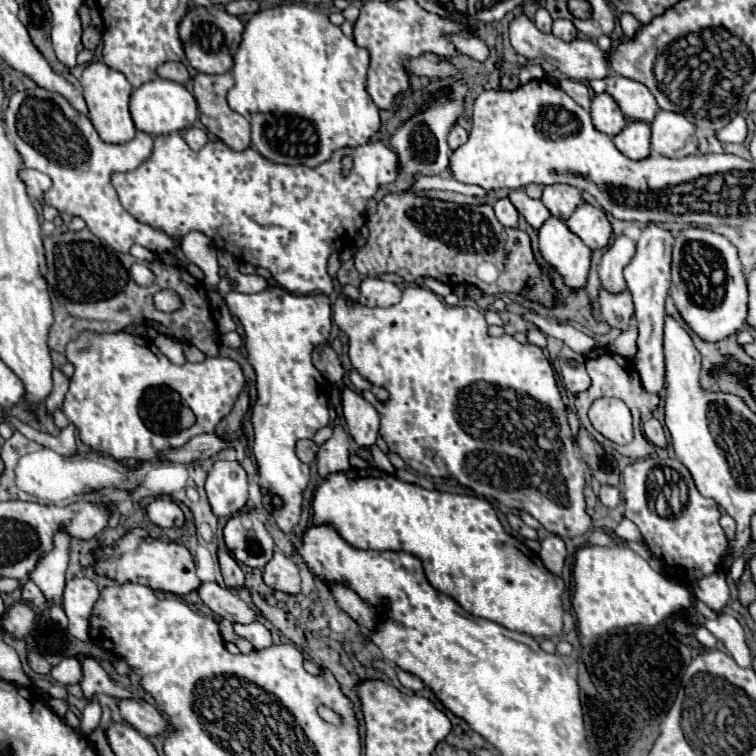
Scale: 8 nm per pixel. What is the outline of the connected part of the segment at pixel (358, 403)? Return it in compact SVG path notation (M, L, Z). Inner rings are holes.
M346 389L344 391L344 417L348 425L348 433L360 447L372 447L378 437L380 417L374 407L360 397L360 393Z

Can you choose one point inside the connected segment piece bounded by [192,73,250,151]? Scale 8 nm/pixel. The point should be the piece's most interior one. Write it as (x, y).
(210, 91)

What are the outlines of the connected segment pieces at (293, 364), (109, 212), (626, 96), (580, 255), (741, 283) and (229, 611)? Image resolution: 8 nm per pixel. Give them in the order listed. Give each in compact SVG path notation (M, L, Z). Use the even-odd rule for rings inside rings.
M270 287L268 291L246 295L238 291L230 291L224 297L230 313L240 319L246 331L246 349L252 369L256 373L256 393L258 399L252 405L252 429L254 429L254 443L252 453L258 465L258 485L262 493L262 507L266 509L268 517L284 531L292 531L292 527L300 521L302 513L302 493L310 481L310 467L296 457L294 445L300 437L314 437L314 433L328 425L328 381L322 373L312 365L310 357L312 351L328 341L330 325L332 325L332 307L326 295L296 295L282 287ZM272 497L282 501L280 507L272 505Z
M24 89L10 97L4 113L6 133L20 151L24 167L38 169L52 177L52 189L44 193L44 203L58 209L58 213L78 215L88 229L110 247L120 253L138 243L150 251L162 253L176 247L176 243L140 221L136 221L118 201L118 195L110 183L110 175L116 171L130 171L148 159L152 151L152 137L138 131L128 143L114 145L100 139L88 115L80 115L62 95L36 89Z
M610 75L608 79L590 81L590 87L596 93L608 93L618 103L620 111L632 121L646 121L650 123L656 113L658 105L654 95L638 81L632 81L622 75Z
M548 219L538 233L538 249L544 261L562 277L572 291L584 289L590 271L590 249L568 231L560 219Z
M688 227L680 231L672 251L670 297L682 321L702 341L716 343L740 331L748 315L748 289L736 247L710 229Z
M202 583L196 593L216 615L232 623L252 623L256 619L254 611L240 597L232 595L230 589L222 589L216 583Z

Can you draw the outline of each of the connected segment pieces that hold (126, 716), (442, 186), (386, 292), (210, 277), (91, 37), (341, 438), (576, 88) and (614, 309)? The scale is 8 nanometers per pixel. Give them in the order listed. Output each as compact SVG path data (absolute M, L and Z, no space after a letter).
M122 699L118 707L122 719L128 725L134 725L134 729L138 729L142 735L168 735L168 723L154 705L136 699Z
M449 170L440 173L440 175L420 177L407 190L418 192L430 189L449 190L478 197L484 196L487 193L486 190L480 186L457 182L452 178Z
M366 277L360 283L360 303L366 307L390 307L400 301L402 291L394 283Z
M192 231L184 235L182 239L182 251L190 263L198 265L204 273L204 286L208 291L217 291L218 283L221 279L218 275L218 259L216 259L216 249L212 247L212 241L198 231Z
M92 25L88 27L88 29L84 29L84 33L82 33L82 45L84 45L84 49L96 49L98 47L98 43L100 43L100 31L96 31Z
M340 425L334 427L334 435L324 445L320 445L318 451L318 473L322 479L326 479L330 473L350 469L348 447L350 447L348 433Z
M562 79L560 81L560 87L578 103L582 105L586 111L590 111L590 91L584 83L580 81L574 81L574 79Z
M600 289L600 309L604 321L620 331L628 329L628 323L634 315L632 297L628 291L622 291L620 295L608 295L604 289Z

